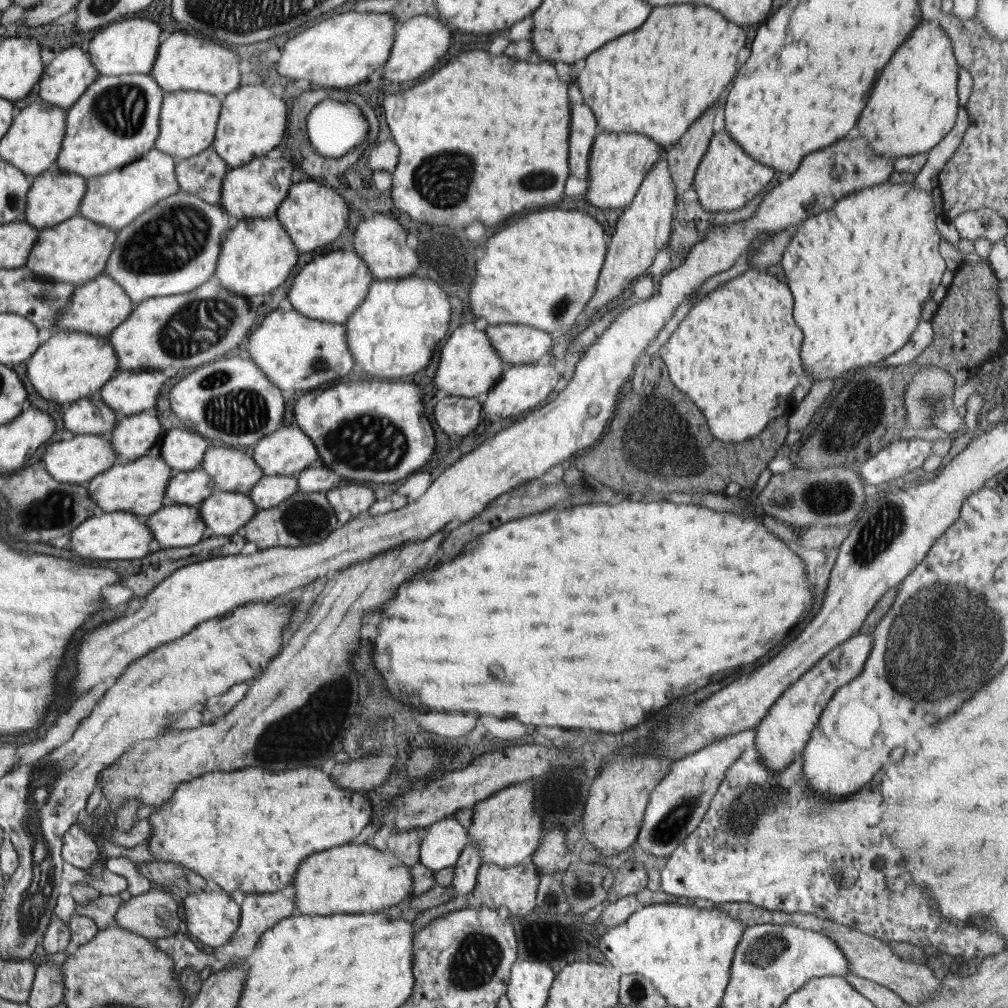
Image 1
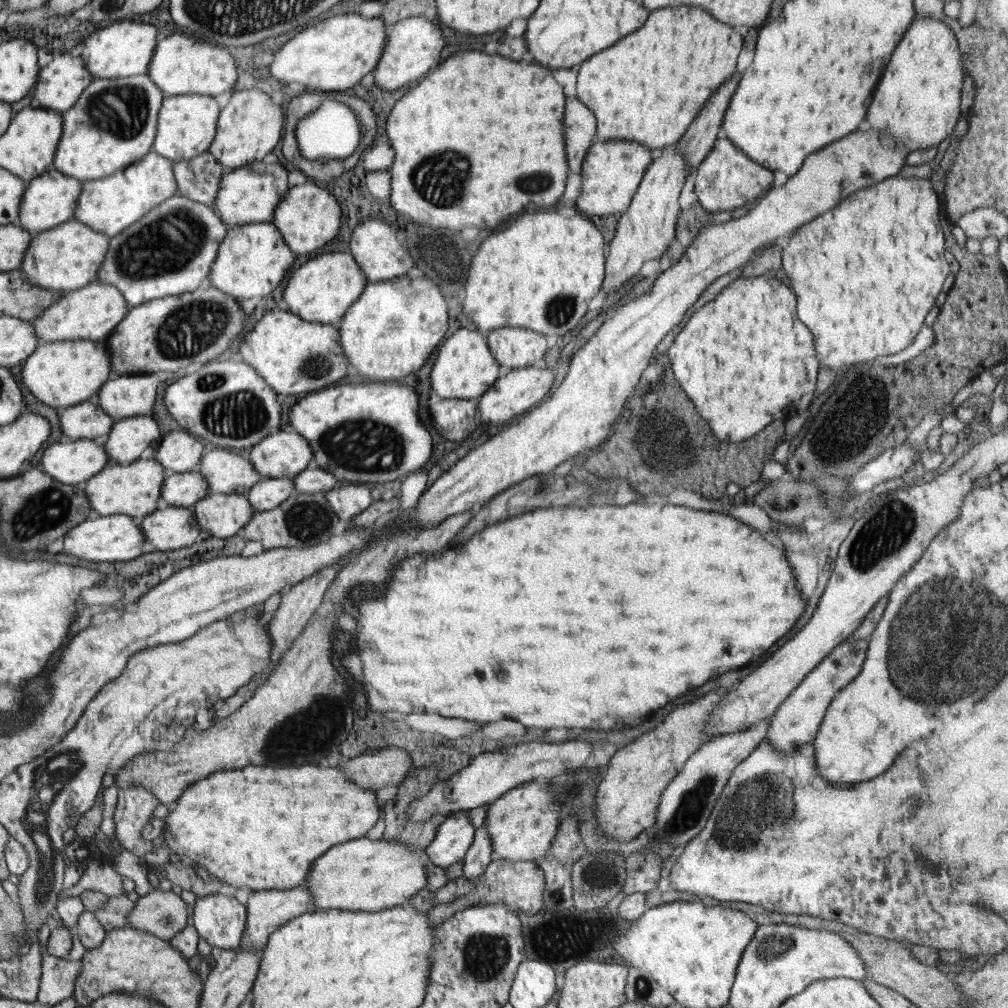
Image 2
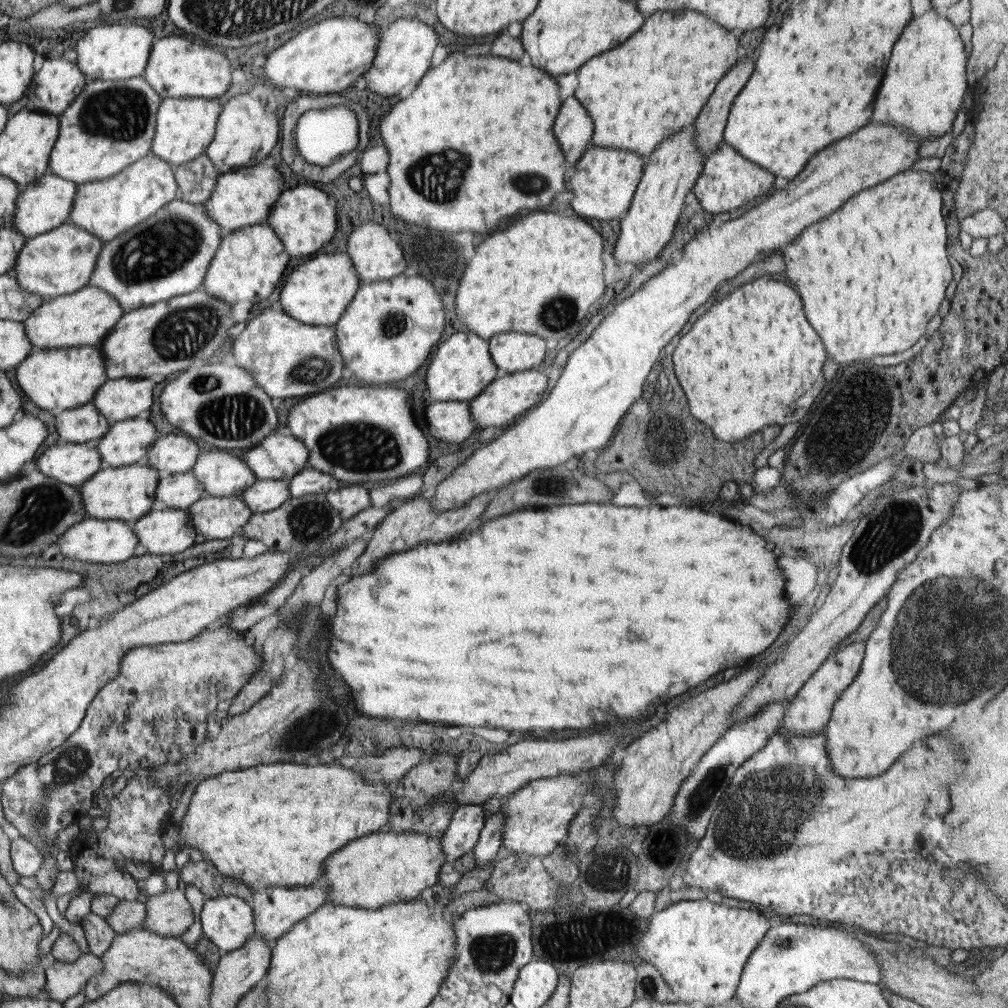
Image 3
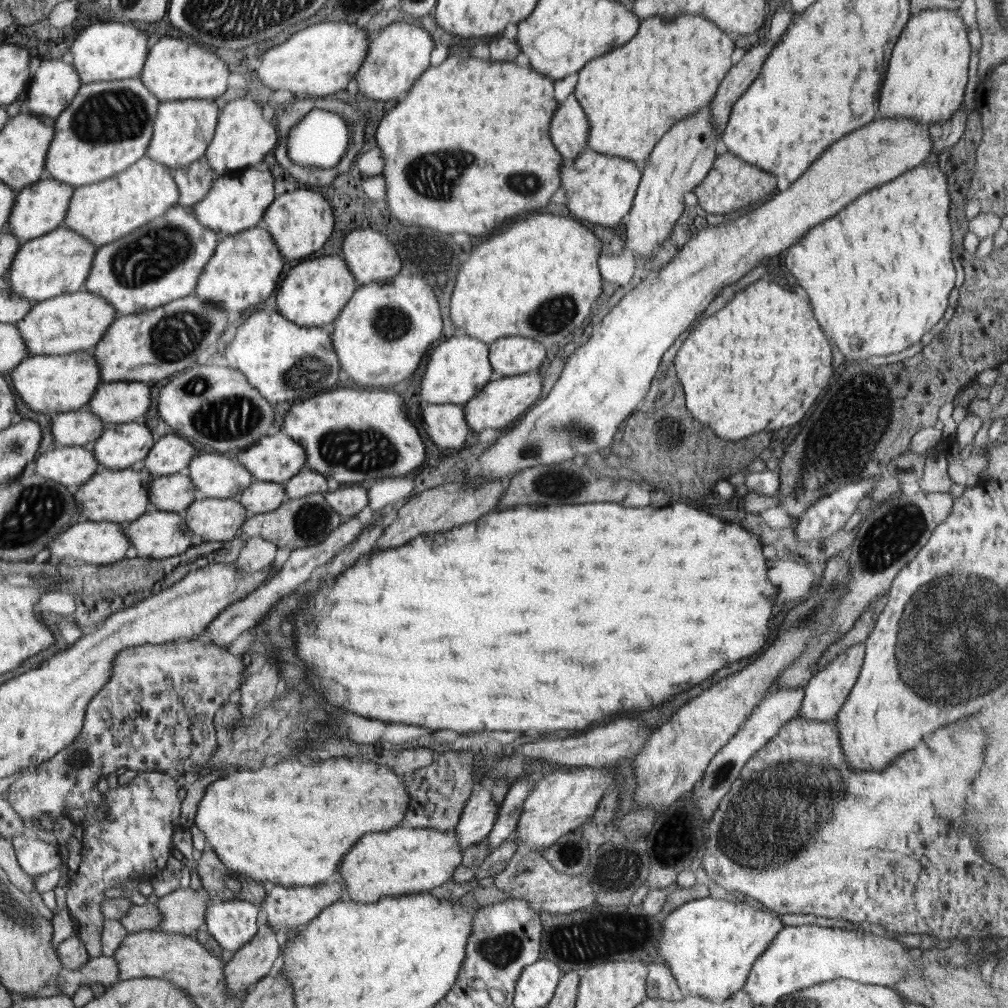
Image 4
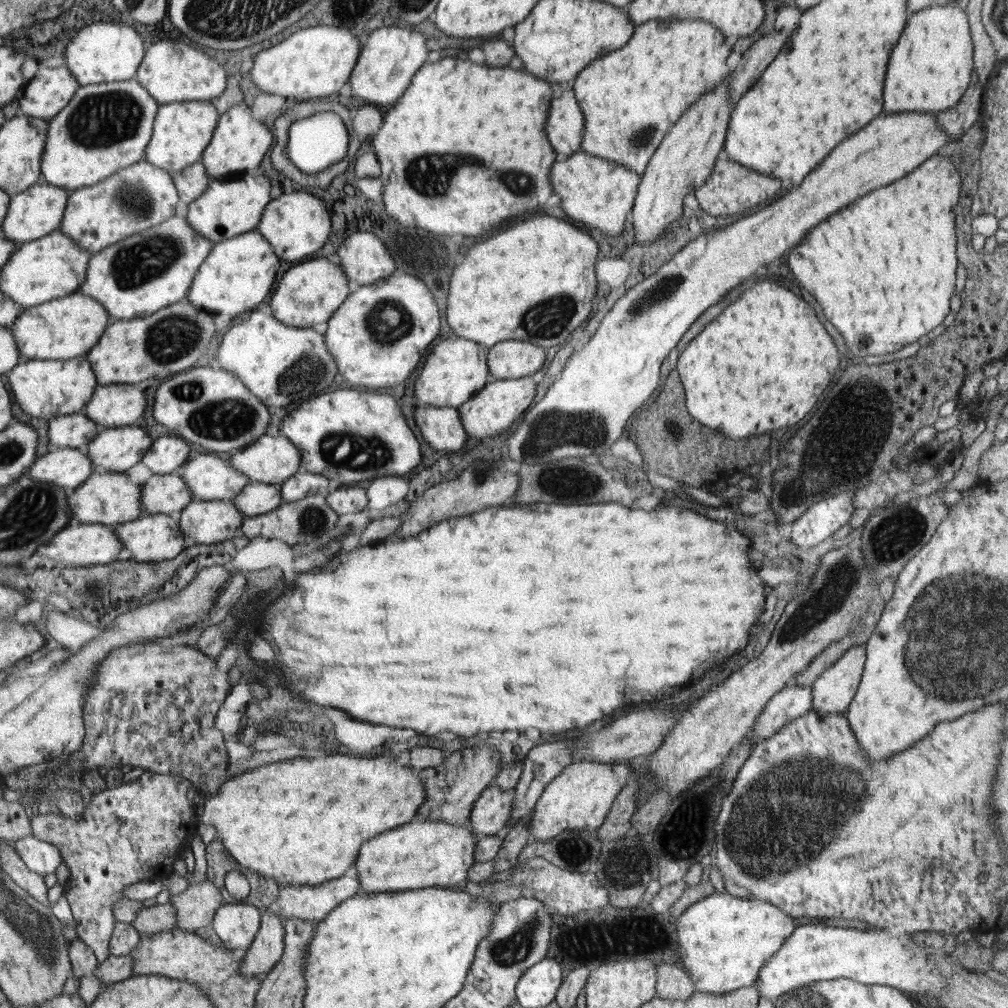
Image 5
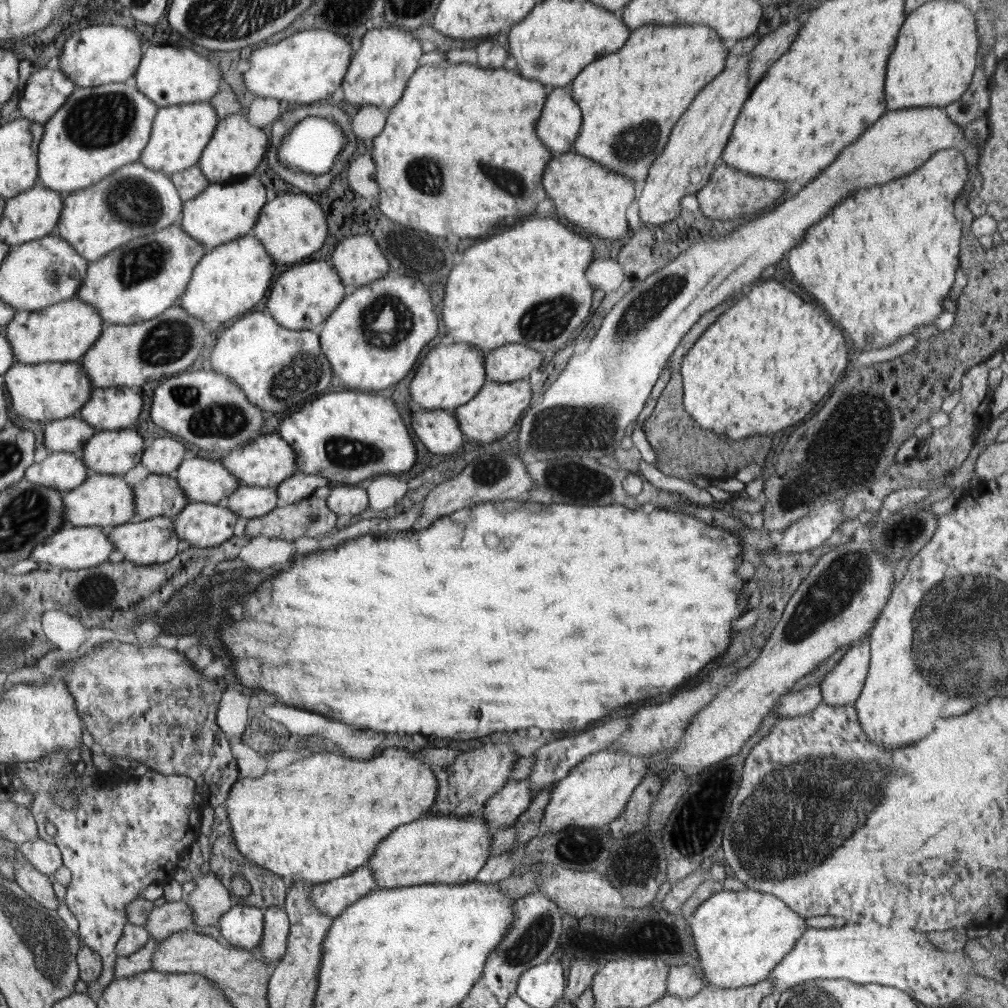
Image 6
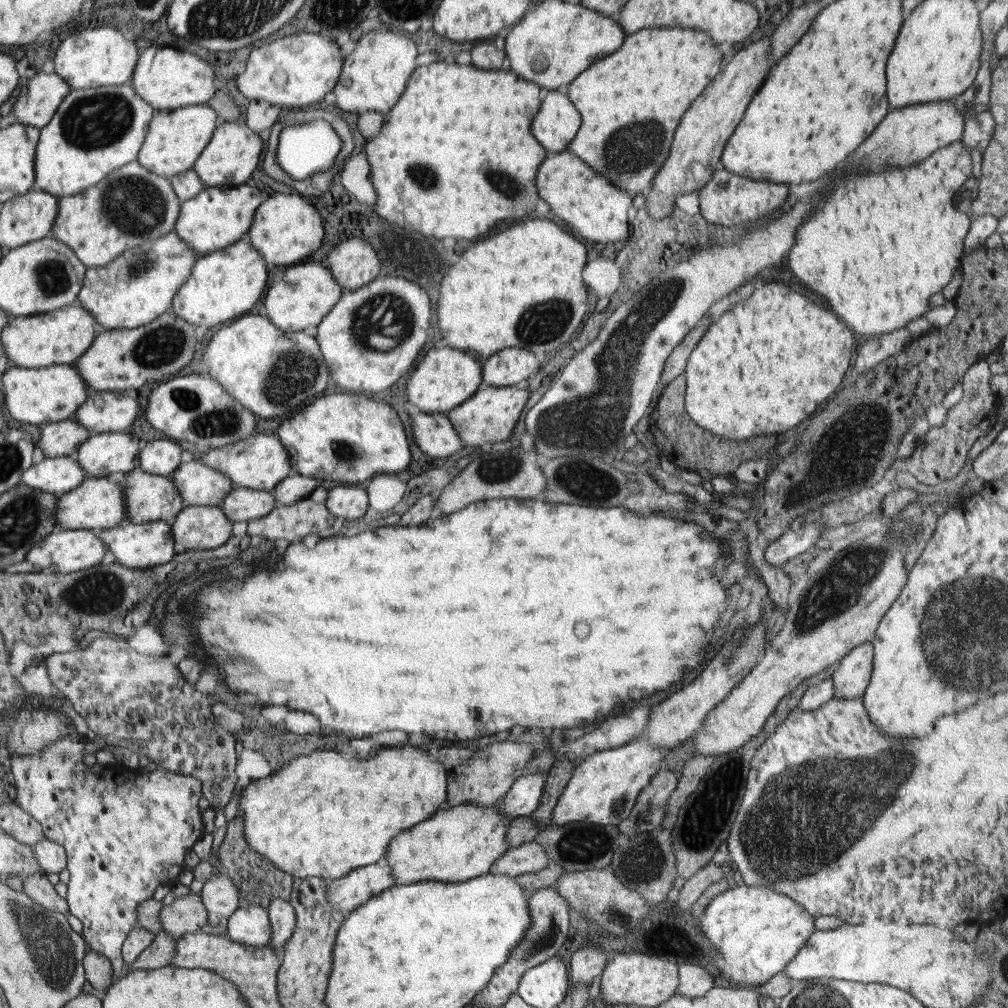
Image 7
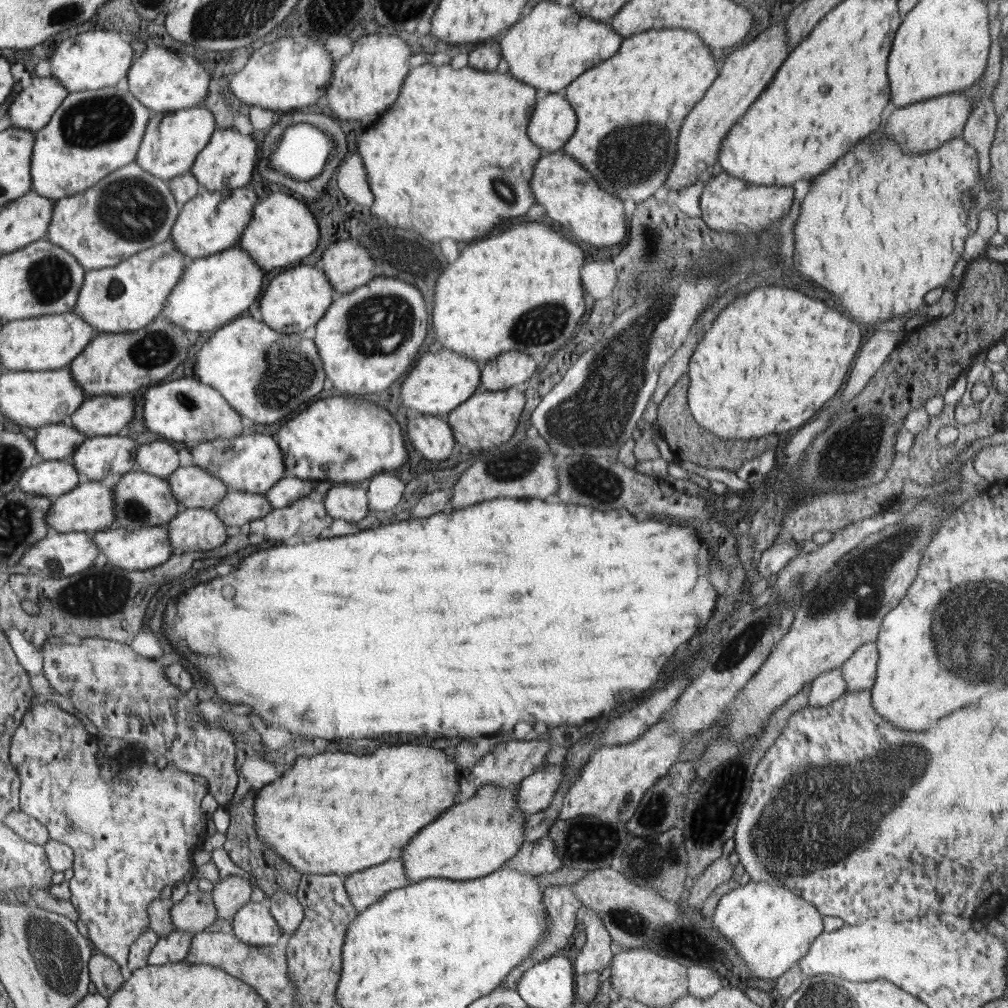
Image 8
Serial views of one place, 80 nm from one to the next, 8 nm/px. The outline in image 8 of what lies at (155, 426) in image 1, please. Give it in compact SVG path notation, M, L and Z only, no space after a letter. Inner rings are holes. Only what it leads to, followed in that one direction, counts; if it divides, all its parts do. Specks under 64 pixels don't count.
M94 436L74 451L69 460L83 480L102 481L108 472L126 474L134 466L138 444L126 436Z

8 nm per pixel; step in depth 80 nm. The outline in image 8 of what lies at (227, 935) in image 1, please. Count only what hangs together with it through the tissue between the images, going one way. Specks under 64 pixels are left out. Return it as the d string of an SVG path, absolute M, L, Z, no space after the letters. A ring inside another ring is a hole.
M249 901L233 916L233 930L241 941L254 946L273 946L283 935L268 906Z

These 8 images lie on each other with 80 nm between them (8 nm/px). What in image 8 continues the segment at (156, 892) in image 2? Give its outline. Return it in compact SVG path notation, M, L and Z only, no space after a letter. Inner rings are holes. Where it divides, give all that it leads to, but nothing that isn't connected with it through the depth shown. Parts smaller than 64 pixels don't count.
M227 875L214 884L210 894L217 908L217 919L233 920L233 916L249 902L252 888L257 886L257 880L254 877L248 879Z

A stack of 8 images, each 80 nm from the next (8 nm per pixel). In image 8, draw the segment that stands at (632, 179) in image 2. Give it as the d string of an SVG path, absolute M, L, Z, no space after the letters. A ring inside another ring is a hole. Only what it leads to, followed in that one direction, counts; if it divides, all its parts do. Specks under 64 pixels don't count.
M562 150L544 153L544 158L538 160L530 188L536 203L544 207L545 216L560 224L560 228L566 228L576 239L604 248L626 238L626 224L629 222L624 211L625 202L602 189L577 160Z

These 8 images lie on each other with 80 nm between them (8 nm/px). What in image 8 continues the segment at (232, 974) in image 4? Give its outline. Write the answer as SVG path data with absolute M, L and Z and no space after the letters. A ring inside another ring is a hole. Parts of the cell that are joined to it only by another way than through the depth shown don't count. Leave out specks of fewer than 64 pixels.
M276 890L270 896L269 907L270 912L277 923L281 925L285 934L292 934L302 922L304 907L299 903L295 893Z

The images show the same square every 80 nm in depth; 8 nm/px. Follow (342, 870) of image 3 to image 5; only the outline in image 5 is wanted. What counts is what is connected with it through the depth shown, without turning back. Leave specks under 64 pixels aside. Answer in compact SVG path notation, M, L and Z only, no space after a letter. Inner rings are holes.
M413 820L382 832L362 843L355 860L361 884L359 893L381 893L417 888L449 887L468 882L469 870L475 865L476 833L470 827L442 821Z

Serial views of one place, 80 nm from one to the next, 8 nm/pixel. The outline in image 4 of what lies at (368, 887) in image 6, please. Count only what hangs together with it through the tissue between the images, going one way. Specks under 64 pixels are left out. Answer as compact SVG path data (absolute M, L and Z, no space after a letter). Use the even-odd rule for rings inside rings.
M336 874L330 879L326 879L314 886L270 886L260 907L263 908L264 920L266 920L274 929L274 932L277 933L277 940L283 943L286 941L288 933L306 925L307 922L310 922L315 916L318 916L327 906L342 900L345 892L347 892L347 884Z

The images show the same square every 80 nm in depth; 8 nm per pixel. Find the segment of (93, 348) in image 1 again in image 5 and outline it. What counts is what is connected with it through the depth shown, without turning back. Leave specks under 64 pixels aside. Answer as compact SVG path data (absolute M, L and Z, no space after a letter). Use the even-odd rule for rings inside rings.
M87 355L68 360L22 360L7 372L8 386L20 408L34 418L54 418L81 412L93 398L97 375Z

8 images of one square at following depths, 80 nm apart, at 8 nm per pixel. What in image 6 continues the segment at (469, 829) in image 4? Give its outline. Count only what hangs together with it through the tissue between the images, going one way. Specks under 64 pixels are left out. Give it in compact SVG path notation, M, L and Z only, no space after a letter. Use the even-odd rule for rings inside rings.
M528 779L510 780L502 790L484 803L480 816L494 830L512 826L523 812L528 811L530 799L531 782Z

